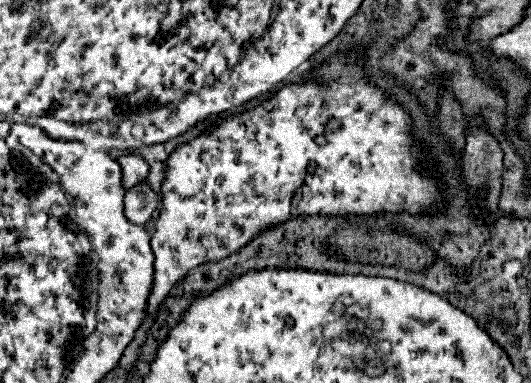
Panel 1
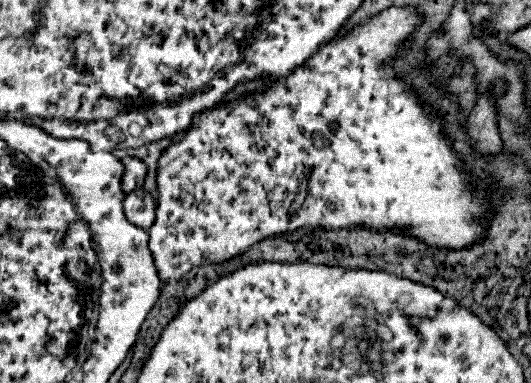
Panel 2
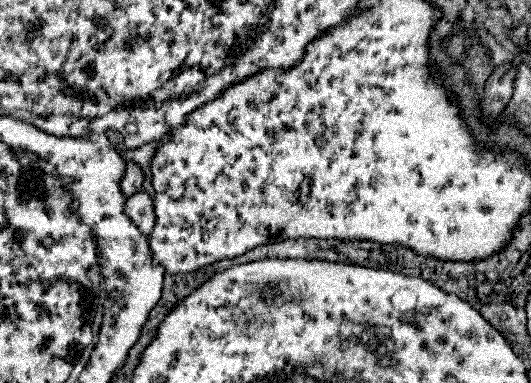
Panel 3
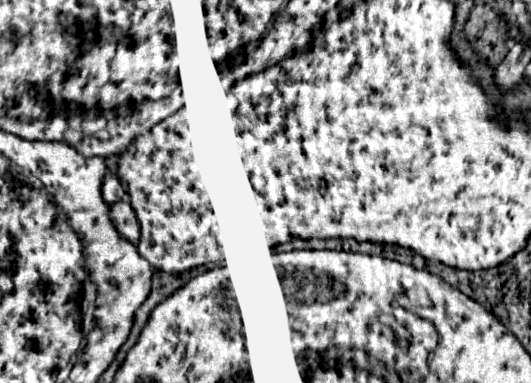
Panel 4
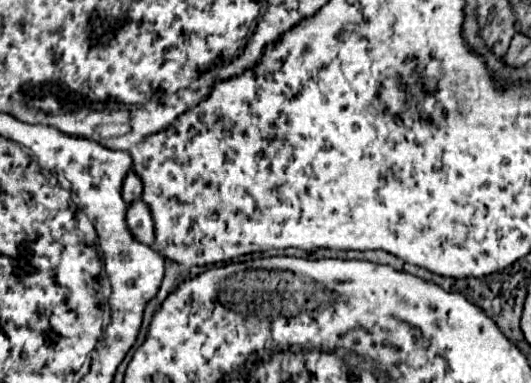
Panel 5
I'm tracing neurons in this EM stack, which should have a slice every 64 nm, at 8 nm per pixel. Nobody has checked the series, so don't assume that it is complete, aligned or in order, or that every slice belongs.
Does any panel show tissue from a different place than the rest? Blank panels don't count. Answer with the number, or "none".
none

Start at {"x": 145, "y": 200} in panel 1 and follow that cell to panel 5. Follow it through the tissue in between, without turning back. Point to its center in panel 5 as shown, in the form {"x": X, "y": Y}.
{"x": 139, "y": 220}

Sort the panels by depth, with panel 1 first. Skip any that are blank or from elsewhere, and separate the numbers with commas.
1, 2, 3, 4, 5

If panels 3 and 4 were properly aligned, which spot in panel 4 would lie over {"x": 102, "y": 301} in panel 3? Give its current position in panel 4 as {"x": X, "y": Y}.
{"x": 88, "y": 305}

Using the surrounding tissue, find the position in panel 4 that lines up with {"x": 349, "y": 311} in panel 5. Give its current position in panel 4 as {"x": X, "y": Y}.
{"x": 371, "y": 305}

